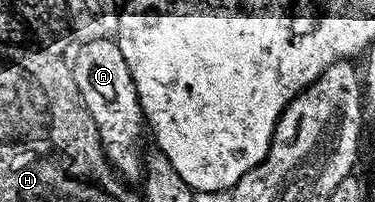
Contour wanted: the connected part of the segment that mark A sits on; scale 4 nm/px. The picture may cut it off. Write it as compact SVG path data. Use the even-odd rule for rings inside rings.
M111 37L85 41L79 47L81 49L77 51L76 58L71 58L70 61L74 83L78 83L78 92L82 94L98 127L108 164L121 178L139 182L142 177L142 153L139 148L136 150L136 144L139 143L140 136L146 133L146 122L144 112L140 110L138 91L134 87L130 67L126 67L126 59L122 59L122 51Z

